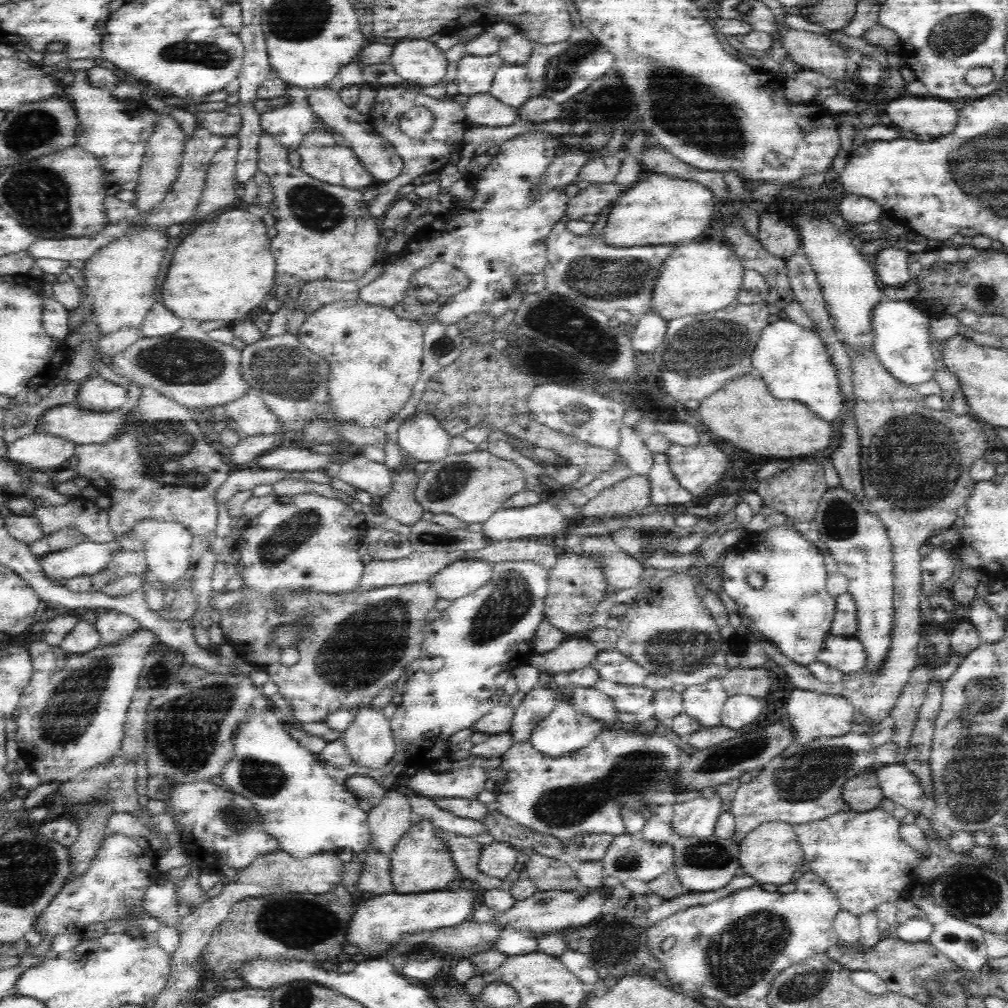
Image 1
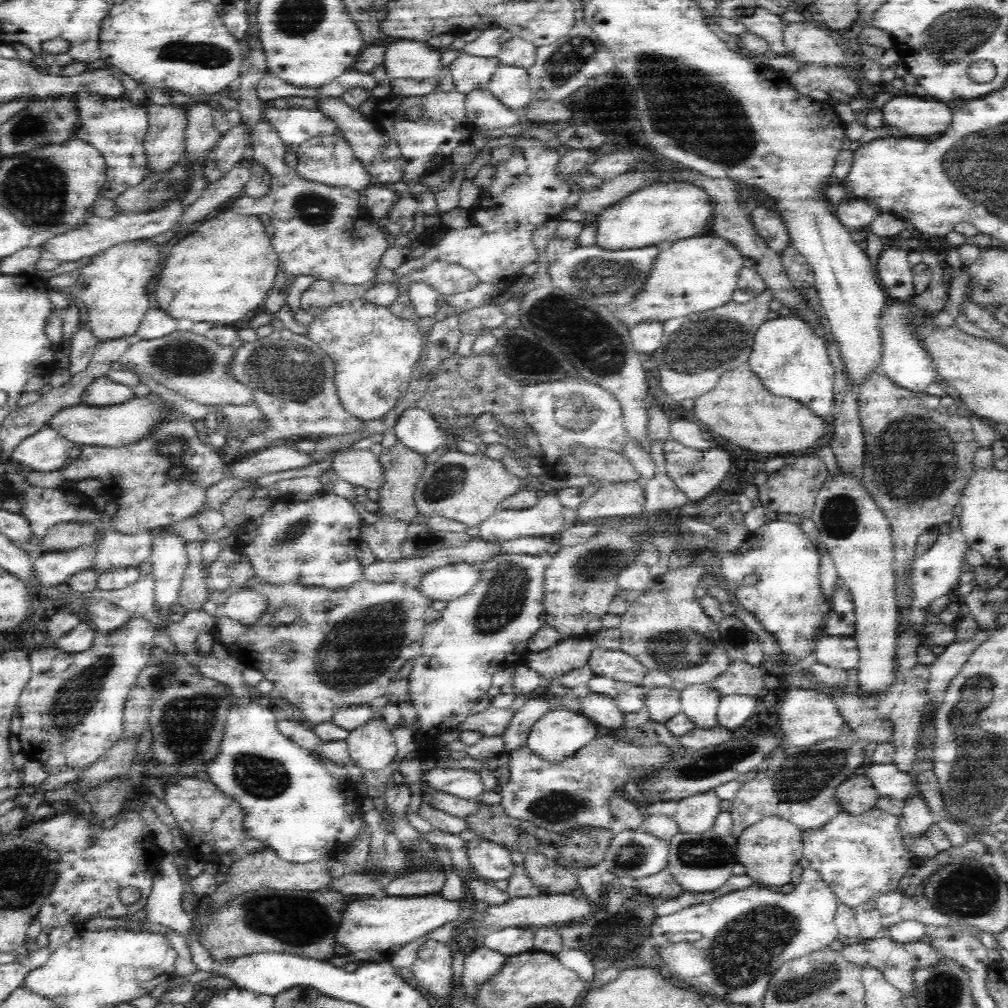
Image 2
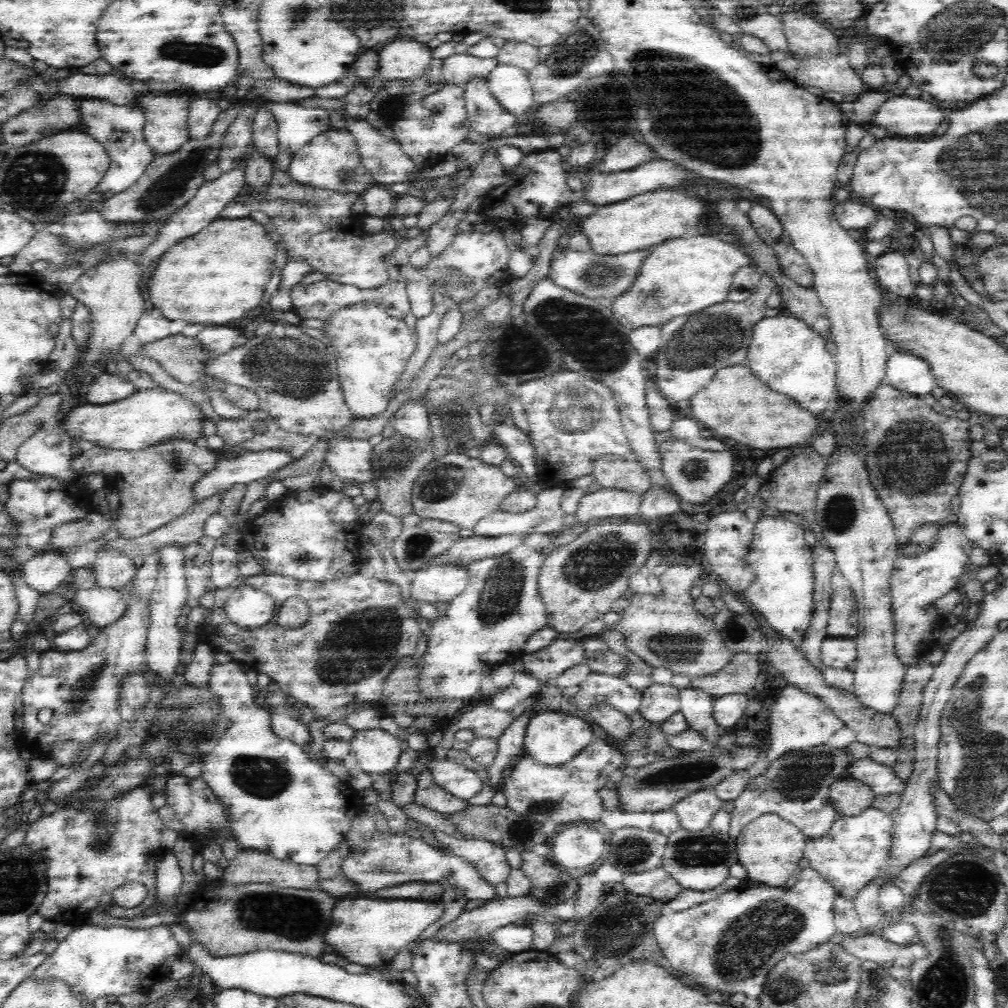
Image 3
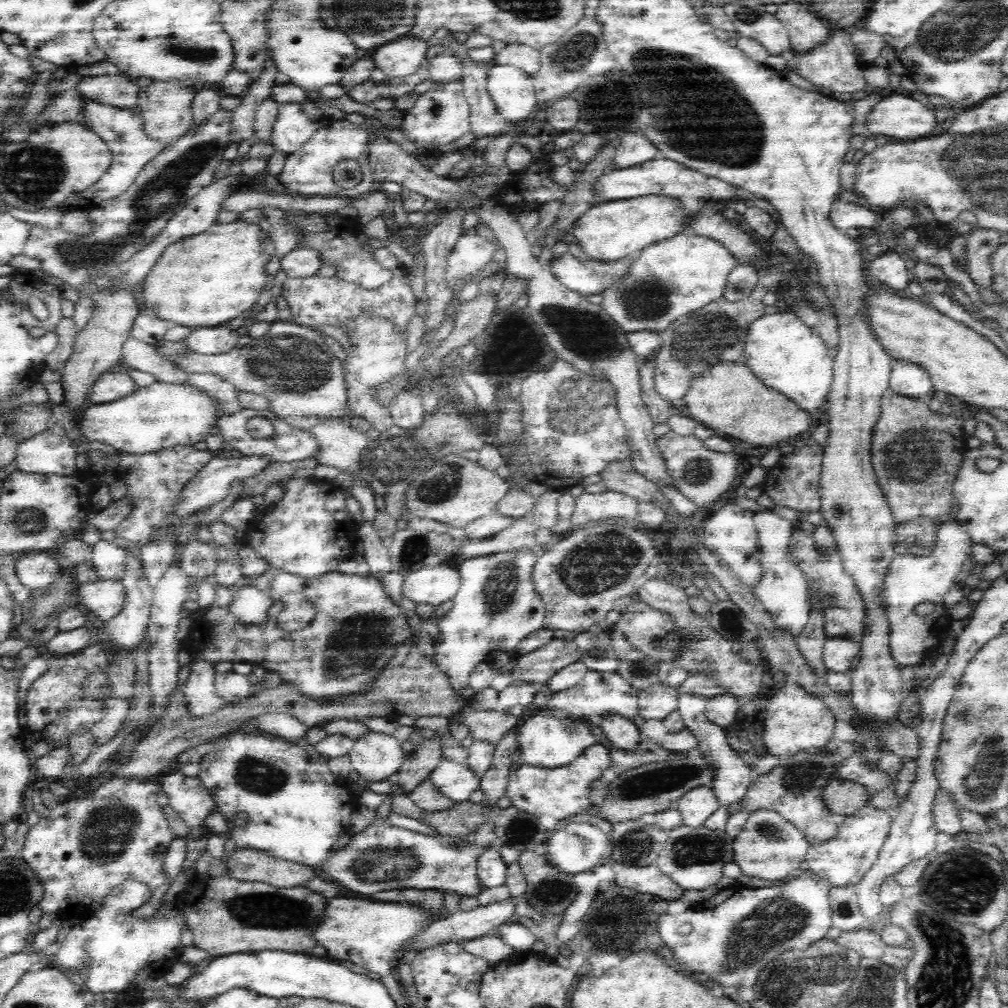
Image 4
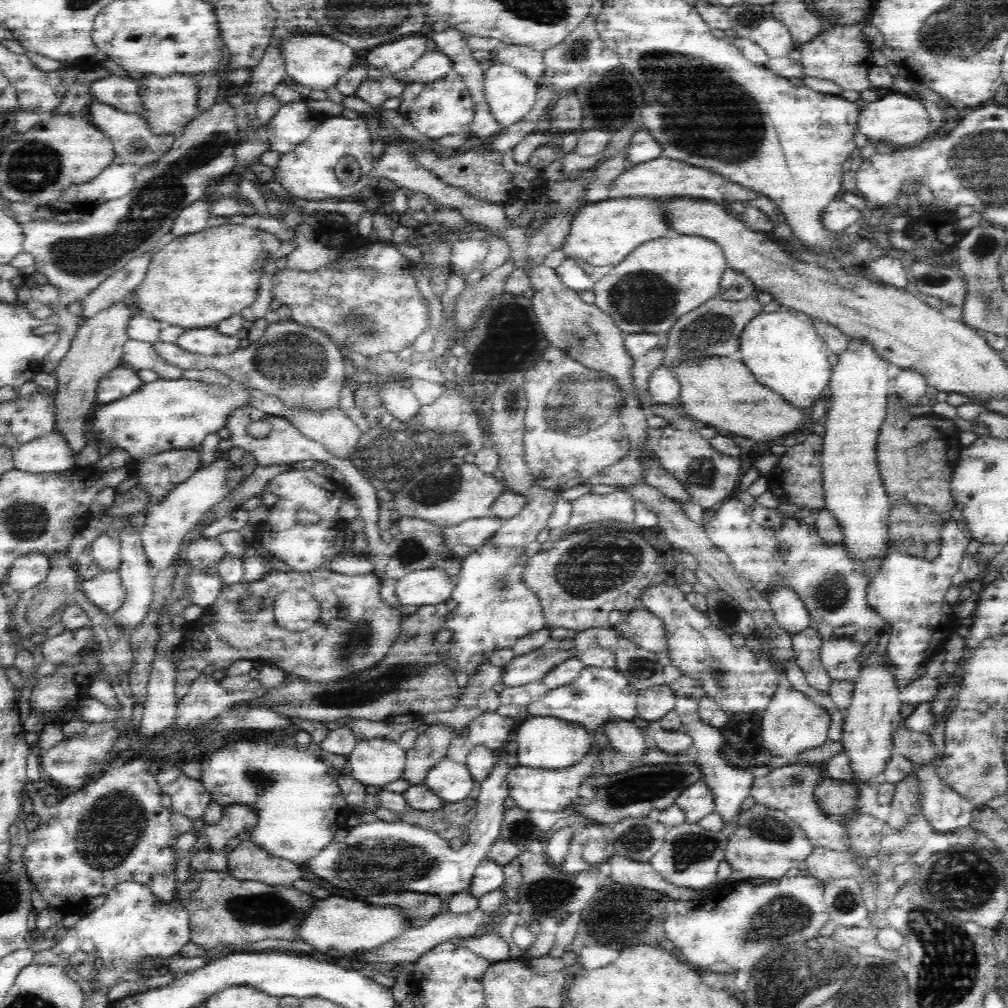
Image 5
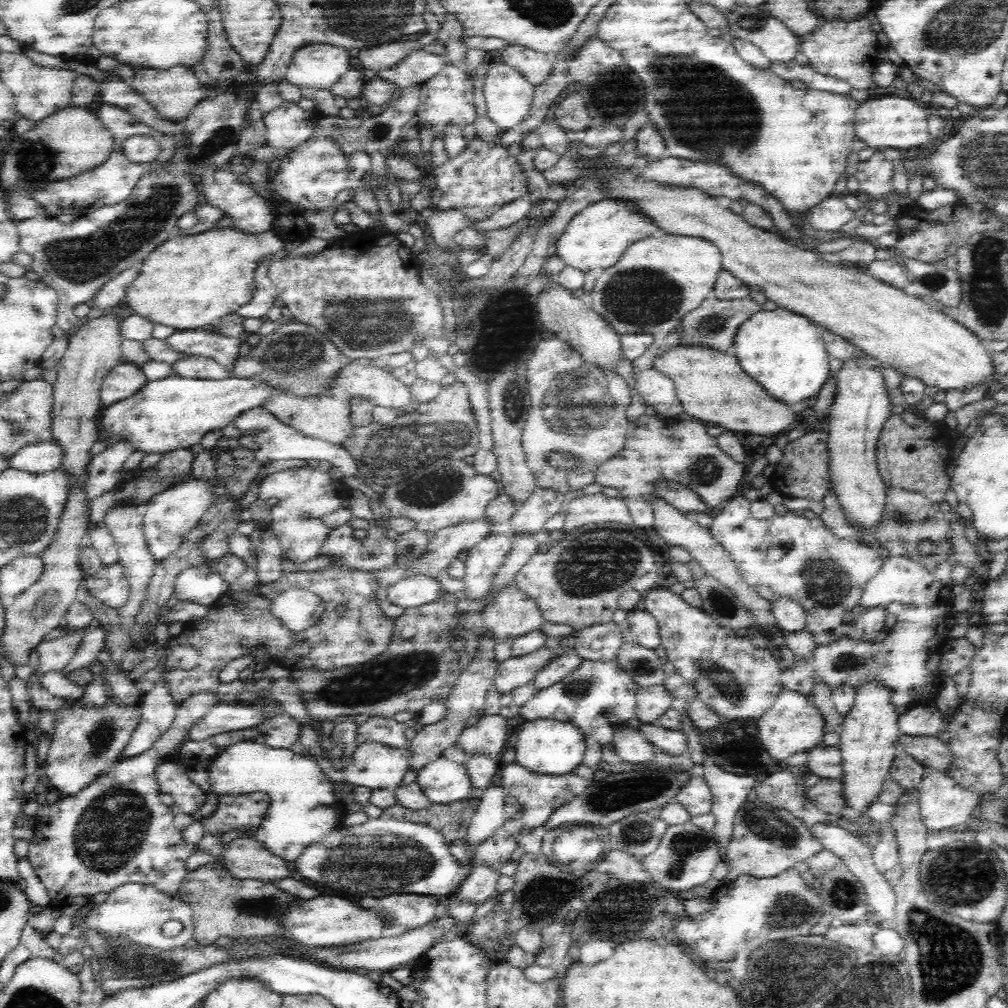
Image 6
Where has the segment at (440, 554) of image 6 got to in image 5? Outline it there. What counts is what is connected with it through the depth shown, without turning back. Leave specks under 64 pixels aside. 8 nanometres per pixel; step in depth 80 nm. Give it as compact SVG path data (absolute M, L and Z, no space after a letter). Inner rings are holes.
M492 515L475 518L450 528L443 528L445 542L447 542L447 546L450 546L450 549L454 544L458 543L469 548L480 546L497 530L500 530L503 522L504 519Z

